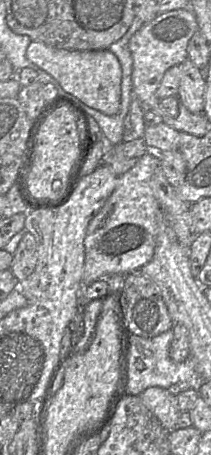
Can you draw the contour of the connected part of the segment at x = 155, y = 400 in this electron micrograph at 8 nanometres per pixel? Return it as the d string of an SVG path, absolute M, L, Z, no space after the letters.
M150 387L138 395L146 408L158 419L168 433L177 430L177 422L181 414L177 397L168 389Z

